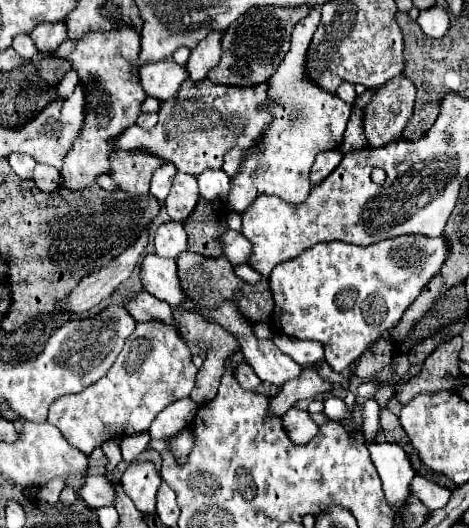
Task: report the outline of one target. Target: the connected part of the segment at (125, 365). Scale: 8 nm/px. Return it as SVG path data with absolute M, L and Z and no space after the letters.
M159 319L137 323L107 375L83 393L59 397L49 407L47 421L55 425L73 447L89 455L109 439L123 439L147 431L169 403L189 397L195 385L195 373L197 367L191 363L191 351L173 325Z

